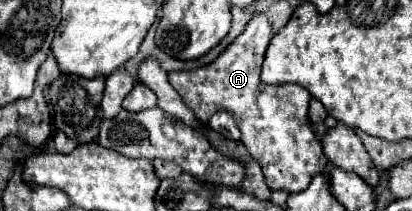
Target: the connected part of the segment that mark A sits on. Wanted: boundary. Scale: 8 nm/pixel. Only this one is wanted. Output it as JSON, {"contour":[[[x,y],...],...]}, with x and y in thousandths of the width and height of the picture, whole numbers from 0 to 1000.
{"contour":[[[614,76],[585,171],[507,313],[410,351],[410,389],[434,436],[444,483],[502,588],[507,559],[546,521],[585,607],[585,673],[604,730],[633,777],[648,882],[658,900],[692,900],[701,919],[735,910],[765,825],[794,796],[784,692],[769,664],[745,521],[755,445],[735,408],[658,417],[633,398],[633,303],[643,237],[663,180],[648,76]]]}

